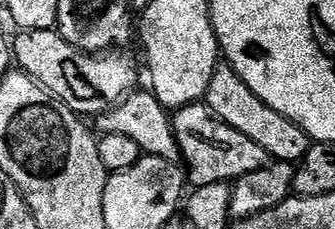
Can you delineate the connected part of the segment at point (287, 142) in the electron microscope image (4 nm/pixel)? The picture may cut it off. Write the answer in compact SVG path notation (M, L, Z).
M227 64L217 66L214 76L210 80L206 105L222 121L230 124L230 128L238 128L238 132L242 132L242 136L250 136L250 140L254 140L254 144L266 148L269 159L299 164L306 156L310 145L308 133L302 128L298 128L298 124L286 120L286 116L282 116L282 112L274 112L274 108L270 108L262 100L258 100L258 96L254 96L254 92L250 92L248 85L232 71L231 66Z

